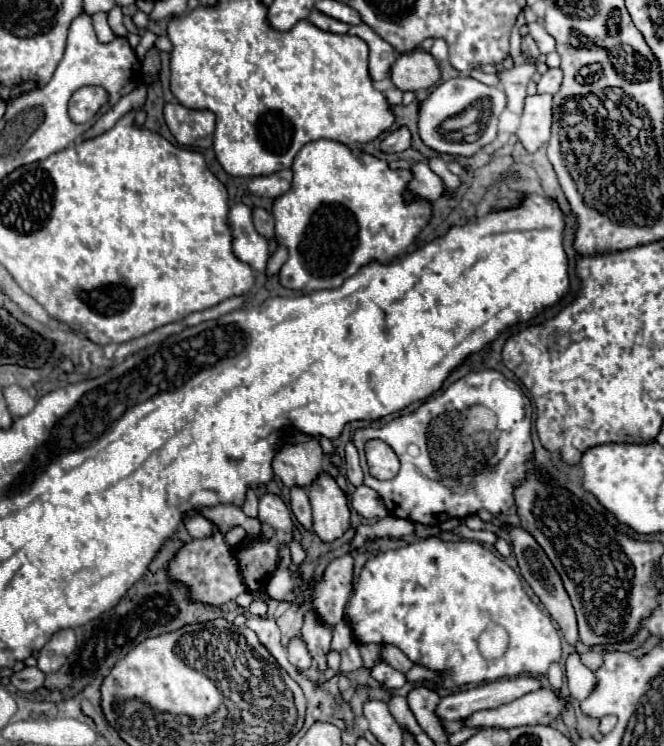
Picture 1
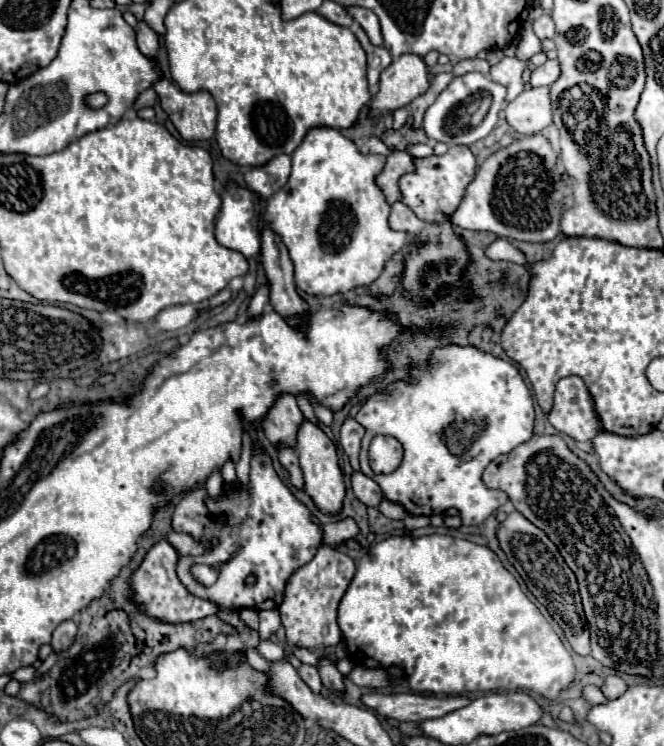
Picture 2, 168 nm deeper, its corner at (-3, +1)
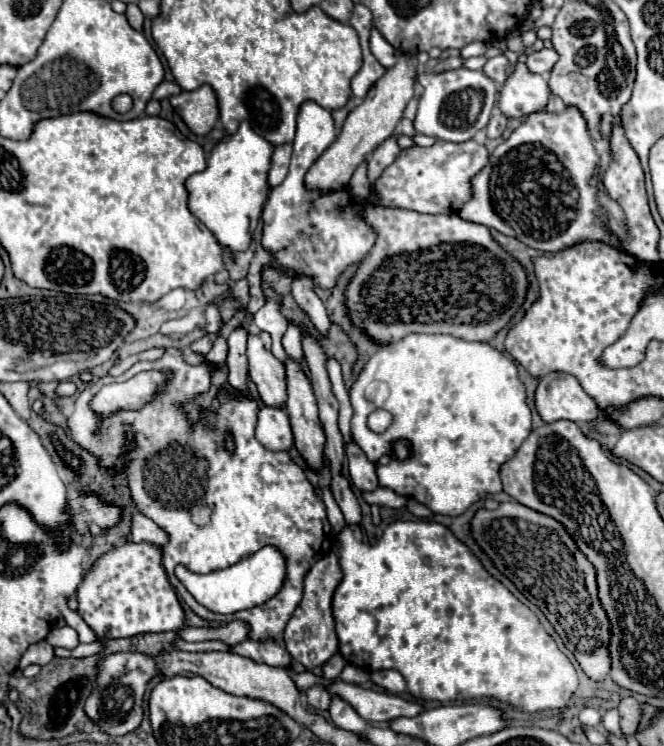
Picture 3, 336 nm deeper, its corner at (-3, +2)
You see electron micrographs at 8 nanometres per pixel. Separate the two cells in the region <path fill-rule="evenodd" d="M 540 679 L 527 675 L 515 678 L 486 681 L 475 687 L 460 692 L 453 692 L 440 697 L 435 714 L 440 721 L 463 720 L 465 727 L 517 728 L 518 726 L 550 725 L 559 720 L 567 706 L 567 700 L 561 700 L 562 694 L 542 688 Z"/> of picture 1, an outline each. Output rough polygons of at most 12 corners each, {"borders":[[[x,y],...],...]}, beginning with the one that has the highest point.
{"borders":[[[527,675],[486,681],[440,697],[440,721],[509,704],[542,688]],[[539,688],[509,704],[473,712],[465,727],[550,725],[567,706]]]}

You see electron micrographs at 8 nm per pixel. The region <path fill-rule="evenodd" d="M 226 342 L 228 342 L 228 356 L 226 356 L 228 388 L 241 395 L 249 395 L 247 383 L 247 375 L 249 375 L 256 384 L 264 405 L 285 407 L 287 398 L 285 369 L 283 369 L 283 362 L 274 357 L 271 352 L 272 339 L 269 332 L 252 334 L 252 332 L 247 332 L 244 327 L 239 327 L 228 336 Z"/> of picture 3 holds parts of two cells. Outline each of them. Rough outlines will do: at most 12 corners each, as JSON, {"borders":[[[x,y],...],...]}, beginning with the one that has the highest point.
{"borders":[[[247,330],[228,336],[228,388],[249,395]],[[269,332],[247,333],[249,376],[266,406],[285,407],[283,362]]]}

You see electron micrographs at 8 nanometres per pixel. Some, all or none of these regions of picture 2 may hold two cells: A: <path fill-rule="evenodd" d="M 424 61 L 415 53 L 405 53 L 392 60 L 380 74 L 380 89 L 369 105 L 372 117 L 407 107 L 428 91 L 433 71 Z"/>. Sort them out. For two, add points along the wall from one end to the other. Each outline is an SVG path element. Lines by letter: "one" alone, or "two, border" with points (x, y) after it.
A: one

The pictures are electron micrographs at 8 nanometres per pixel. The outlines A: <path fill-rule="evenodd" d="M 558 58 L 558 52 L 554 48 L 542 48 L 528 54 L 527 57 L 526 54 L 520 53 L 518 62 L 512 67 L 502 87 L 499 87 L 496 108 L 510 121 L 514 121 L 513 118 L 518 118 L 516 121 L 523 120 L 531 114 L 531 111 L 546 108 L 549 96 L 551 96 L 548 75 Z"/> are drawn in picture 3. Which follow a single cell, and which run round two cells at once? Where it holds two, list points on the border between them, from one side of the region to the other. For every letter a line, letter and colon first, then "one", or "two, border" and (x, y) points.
A: two, border (527, 57), (525, 64), (530, 70), (547, 76)

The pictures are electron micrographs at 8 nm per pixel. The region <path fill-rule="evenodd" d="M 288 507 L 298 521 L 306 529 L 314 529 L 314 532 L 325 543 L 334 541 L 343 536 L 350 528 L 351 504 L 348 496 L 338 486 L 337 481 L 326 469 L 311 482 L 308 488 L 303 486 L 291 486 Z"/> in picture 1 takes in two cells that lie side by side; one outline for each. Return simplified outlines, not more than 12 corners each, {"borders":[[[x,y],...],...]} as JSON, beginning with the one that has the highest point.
{"borders":[[[326,469],[307,495],[325,543],[350,528],[348,496]],[[291,486],[287,503],[294,519],[312,529],[307,488]]]}

